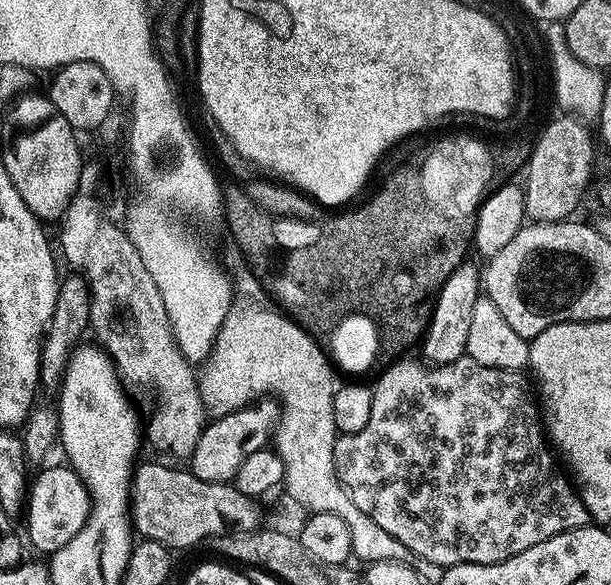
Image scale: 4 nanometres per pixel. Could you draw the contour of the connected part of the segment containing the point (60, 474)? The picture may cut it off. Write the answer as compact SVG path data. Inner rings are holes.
M46 468L38 477L33 477L28 492L28 516L30 512L30 540L38 552L53 554L70 542L82 529L90 508L90 496L74 469Z

